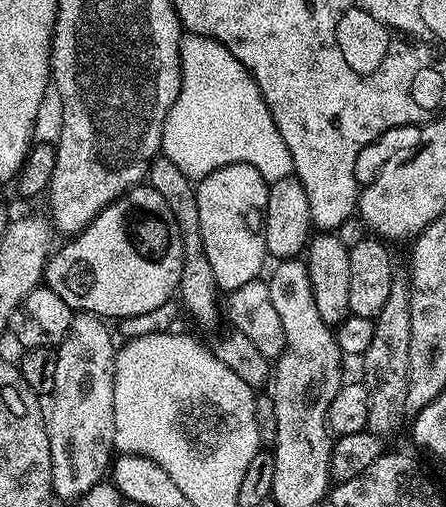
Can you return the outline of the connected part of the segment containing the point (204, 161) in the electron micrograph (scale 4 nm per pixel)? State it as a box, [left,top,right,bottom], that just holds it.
[160,33,294,183]

